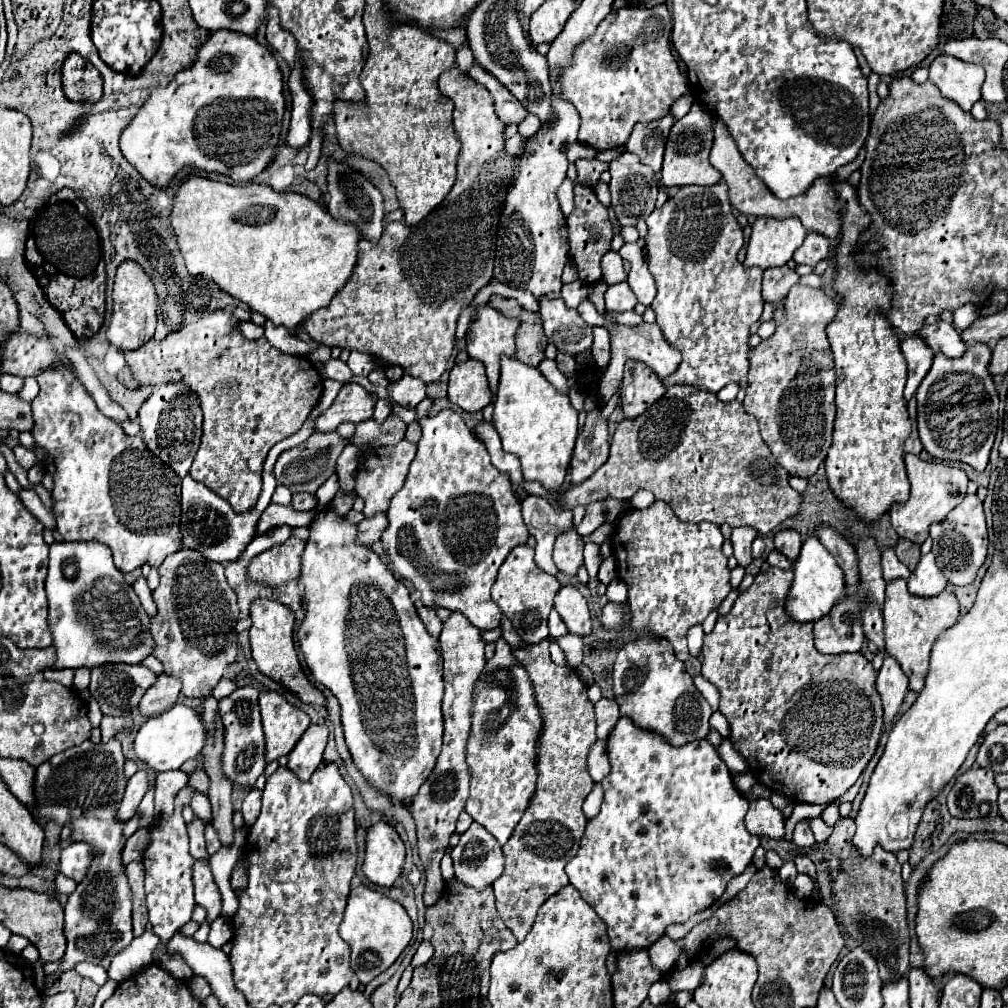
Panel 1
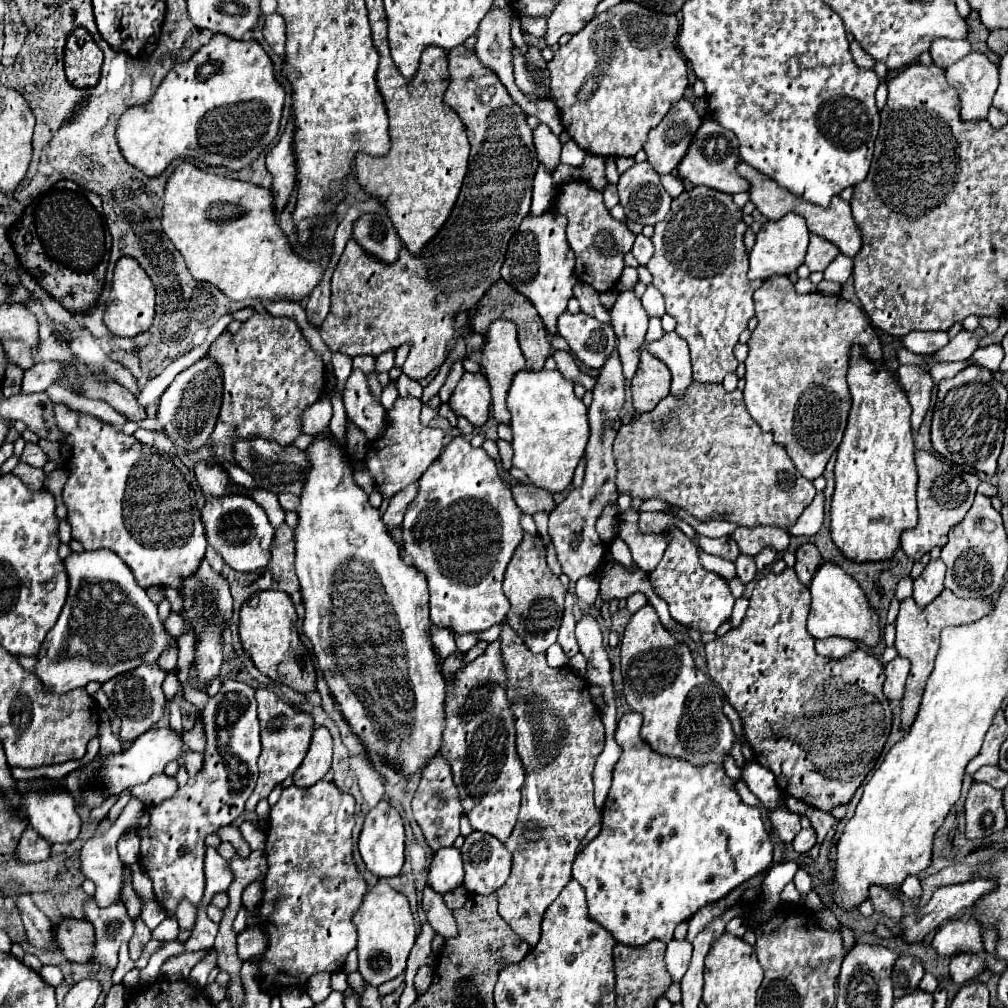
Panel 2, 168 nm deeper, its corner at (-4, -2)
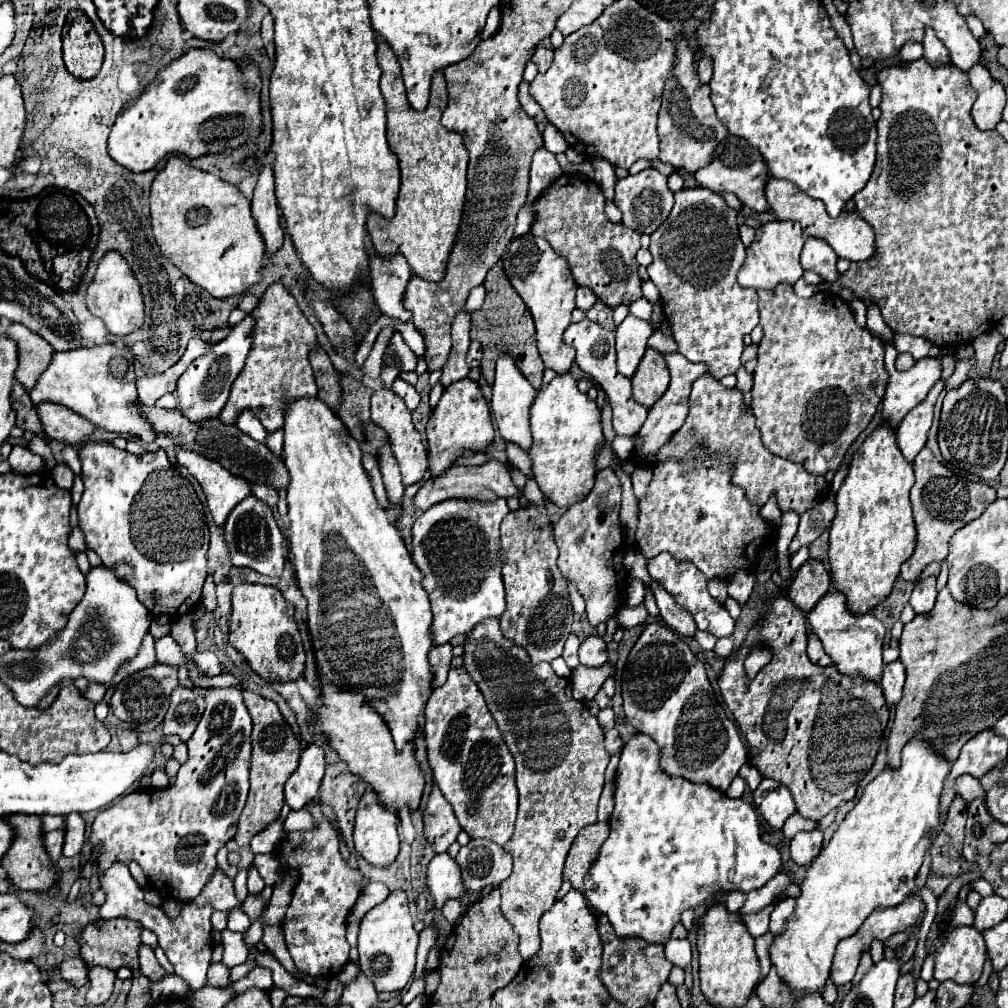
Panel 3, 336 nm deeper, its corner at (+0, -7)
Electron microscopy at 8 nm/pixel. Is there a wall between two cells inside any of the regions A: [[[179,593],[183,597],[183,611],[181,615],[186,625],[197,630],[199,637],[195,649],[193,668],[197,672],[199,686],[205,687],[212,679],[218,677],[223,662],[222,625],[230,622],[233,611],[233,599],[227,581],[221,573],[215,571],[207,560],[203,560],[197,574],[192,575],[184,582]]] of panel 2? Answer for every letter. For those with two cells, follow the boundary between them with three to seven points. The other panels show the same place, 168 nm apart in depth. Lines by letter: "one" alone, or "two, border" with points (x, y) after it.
A: one

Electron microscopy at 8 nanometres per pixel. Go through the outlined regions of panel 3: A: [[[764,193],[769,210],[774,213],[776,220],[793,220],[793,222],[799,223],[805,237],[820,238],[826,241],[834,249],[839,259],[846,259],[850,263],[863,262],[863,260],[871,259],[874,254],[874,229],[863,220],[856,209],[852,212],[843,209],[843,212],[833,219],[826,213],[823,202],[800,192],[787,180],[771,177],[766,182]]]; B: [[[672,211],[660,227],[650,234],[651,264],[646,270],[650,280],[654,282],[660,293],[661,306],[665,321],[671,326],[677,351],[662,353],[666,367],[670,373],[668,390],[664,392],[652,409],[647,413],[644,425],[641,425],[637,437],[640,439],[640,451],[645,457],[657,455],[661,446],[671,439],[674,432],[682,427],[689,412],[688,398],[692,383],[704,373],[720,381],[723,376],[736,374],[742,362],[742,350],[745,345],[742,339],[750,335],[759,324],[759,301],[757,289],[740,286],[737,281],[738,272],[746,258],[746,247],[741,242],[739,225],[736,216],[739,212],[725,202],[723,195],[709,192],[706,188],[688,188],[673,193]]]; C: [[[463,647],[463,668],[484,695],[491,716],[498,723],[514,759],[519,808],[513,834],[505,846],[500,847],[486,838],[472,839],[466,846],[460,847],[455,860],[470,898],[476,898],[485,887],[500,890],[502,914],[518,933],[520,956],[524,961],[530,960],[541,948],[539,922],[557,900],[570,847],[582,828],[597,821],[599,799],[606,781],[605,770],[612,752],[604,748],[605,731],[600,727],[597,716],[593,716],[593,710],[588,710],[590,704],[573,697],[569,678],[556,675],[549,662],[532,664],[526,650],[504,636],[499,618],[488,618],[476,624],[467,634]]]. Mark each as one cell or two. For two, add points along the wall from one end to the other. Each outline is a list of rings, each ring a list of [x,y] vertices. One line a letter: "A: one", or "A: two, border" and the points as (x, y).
A: one
B: two, border (677, 351), (690, 361), (703, 363), (706, 368), (705, 372)
C: two, border (503, 846), (512, 858), (512, 866), (509, 874), (497, 887)

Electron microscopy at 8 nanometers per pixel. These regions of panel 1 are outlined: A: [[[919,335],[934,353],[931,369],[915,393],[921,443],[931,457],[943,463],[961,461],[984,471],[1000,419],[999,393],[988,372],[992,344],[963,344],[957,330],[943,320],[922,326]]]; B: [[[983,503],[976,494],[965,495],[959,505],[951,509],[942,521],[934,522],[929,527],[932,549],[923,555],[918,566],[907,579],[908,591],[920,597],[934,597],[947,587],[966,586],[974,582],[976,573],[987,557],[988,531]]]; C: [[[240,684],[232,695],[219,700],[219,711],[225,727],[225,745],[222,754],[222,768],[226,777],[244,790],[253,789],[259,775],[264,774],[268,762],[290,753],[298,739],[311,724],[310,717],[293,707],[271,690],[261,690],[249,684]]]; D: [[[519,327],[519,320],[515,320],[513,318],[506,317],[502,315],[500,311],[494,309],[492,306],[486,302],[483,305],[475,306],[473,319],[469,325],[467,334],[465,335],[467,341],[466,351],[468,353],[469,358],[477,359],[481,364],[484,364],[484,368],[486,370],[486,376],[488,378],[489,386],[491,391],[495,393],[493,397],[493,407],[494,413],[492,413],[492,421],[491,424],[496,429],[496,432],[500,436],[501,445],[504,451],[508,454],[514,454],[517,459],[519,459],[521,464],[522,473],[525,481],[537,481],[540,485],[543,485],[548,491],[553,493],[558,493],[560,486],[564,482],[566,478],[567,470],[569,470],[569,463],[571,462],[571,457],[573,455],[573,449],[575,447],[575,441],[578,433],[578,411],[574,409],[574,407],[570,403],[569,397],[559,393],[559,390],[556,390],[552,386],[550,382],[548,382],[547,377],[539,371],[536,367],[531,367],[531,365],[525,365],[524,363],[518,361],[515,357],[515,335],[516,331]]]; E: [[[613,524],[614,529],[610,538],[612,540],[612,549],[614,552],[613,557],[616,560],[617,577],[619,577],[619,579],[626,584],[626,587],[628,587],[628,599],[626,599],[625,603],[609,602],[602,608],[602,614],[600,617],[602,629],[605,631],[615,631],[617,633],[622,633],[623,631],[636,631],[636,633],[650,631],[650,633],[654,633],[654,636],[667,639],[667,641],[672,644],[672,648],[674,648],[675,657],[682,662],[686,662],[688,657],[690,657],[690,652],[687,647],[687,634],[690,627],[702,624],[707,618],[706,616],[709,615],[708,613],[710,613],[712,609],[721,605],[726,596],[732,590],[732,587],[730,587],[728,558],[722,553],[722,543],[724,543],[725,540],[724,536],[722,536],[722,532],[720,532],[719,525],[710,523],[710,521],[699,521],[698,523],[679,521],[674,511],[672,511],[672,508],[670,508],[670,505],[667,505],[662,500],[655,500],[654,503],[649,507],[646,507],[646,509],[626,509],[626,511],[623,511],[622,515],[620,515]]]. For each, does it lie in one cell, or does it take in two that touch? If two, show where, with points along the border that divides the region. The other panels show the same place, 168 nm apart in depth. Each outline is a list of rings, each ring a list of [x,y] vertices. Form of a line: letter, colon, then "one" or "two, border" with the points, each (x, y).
A: two, border (965, 344), (963, 353), (957, 357), (948, 356), (940, 351), (934, 353)
B: two, border (931, 552), (937, 566), (950, 586)
C: two, border (260, 689), (257, 700), (265, 740), (264, 756), (267, 762)
D: two, border (514, 356), (503, 354), (500, 357), (495, 393)
E: one

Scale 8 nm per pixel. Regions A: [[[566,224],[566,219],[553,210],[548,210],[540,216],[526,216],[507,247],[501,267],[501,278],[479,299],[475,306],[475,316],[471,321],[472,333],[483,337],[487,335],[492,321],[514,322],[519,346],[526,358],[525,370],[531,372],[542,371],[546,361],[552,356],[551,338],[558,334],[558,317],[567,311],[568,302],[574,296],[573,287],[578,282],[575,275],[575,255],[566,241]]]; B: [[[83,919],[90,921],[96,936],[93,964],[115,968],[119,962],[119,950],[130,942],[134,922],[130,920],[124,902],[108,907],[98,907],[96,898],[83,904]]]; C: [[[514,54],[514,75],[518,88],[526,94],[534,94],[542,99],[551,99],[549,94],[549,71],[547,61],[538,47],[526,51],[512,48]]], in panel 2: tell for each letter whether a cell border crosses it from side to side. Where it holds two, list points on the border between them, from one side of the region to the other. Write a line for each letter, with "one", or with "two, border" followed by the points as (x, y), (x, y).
A: two, border (501, 278), (528, 299), (541, 318), (546, 333), (550, 338)
B: one
C: one

